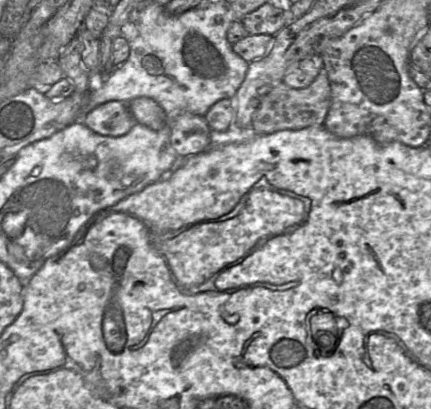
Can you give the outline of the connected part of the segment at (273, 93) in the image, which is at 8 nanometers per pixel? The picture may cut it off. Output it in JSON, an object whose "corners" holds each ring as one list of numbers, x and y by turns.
{"corners":[[321,67,315,80,306,88,294,89,282,81,272,86,260,97,250,126,257,135,267,135,281,130,298,130,311,126,322,126,331,105,331,89,326,70]]}

